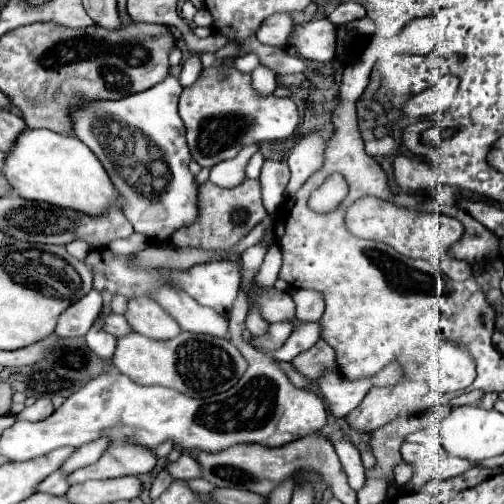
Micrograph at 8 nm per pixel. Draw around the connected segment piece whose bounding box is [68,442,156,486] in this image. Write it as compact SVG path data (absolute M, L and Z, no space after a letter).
M130 442L112 444L96 464L80 468L68 476L68 484L80 484L86 480L108 480L120 476L146 474L156 466L154 452Z

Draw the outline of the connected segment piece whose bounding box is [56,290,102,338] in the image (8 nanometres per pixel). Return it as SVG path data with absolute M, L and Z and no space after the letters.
M92 290L82 300L72 304L68 308L68 312L64 312L64 316L60 316L56 334L60 338L84 336L90 330L90 326L94 324L94 320L98 318L100 310L102 310L102 296L100 296L100 292Z

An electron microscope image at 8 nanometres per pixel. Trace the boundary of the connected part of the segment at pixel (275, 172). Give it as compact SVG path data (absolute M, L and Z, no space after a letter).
M276 160L264 162L262 174L260 174L260 184L262 184L264 208L270 214L276 212L276 208L280 206L288 180L290 180L290 168L286 162L276 162Z

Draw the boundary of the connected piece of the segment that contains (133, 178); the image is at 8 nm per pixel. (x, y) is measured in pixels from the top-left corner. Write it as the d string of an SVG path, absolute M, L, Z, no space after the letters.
M168 76L164 82L148 88L146 92L136 92L132 96L124 96L124 100L92 100L92 104L80 104L80 110L72 108L72 132L78 140L82 140L102 162L114 186L120 192L120 204L134 226L136 232L146 234L156 242L168 240L178 228L192 224L196 220L196 202L198 202L198 186L194 176L188 170L190 150L186 144L184 124L178 116L178 98L182 86L174 76Z

